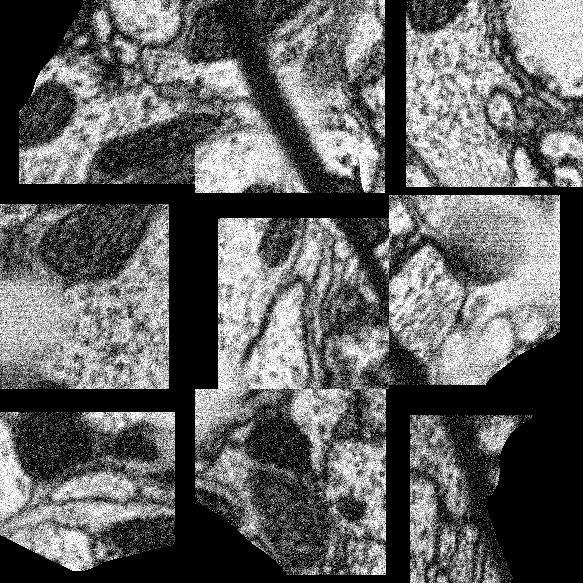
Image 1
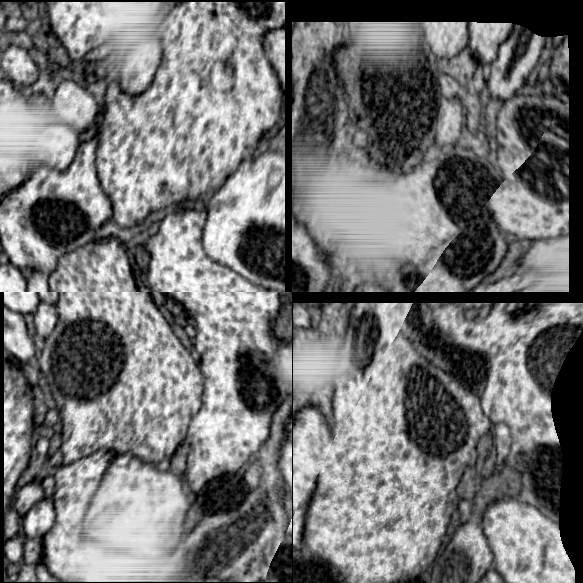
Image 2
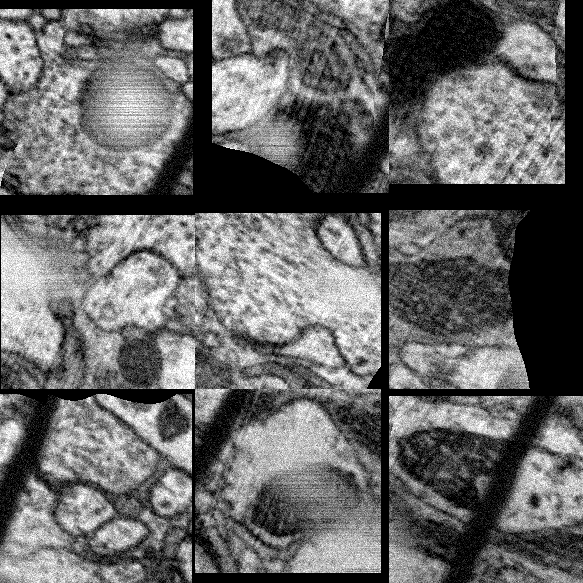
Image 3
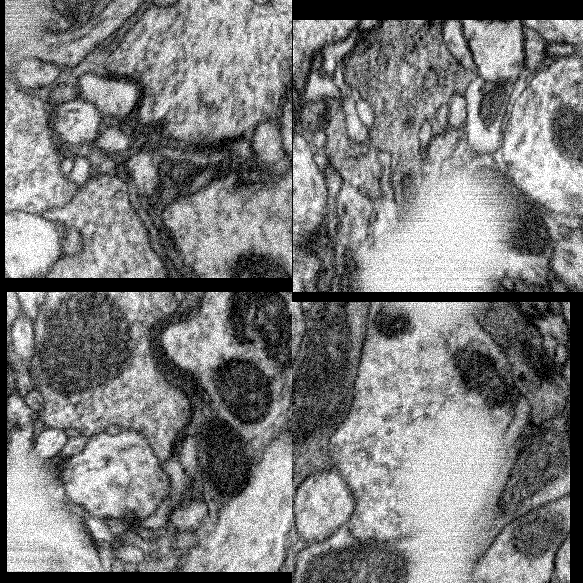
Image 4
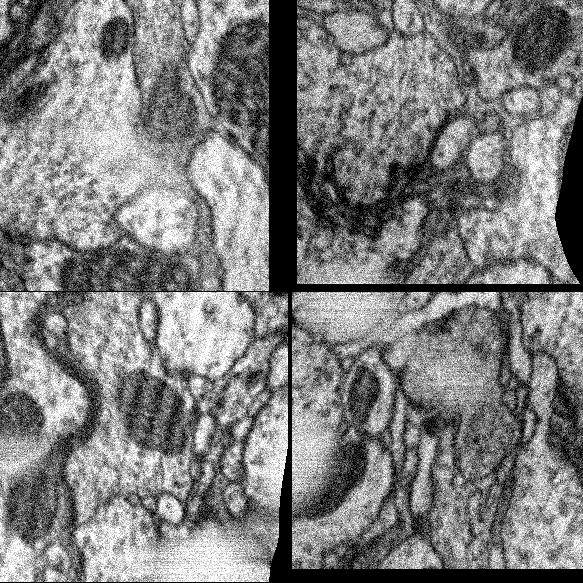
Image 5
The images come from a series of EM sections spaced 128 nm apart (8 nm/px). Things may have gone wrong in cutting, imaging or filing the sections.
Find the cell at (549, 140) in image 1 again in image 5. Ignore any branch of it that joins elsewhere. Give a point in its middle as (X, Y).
(457, 133)

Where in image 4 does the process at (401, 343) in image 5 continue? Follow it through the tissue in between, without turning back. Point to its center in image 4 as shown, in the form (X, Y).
(457, 103)

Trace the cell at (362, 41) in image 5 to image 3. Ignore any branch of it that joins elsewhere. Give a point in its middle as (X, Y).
(316, 344)

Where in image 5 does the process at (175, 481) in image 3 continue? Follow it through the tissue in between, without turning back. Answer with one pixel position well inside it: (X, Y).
(520, 101)

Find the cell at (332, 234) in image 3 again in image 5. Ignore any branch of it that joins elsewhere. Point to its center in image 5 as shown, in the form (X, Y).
(406, 18)

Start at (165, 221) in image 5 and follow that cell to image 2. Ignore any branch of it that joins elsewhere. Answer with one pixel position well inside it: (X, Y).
(309, 452)

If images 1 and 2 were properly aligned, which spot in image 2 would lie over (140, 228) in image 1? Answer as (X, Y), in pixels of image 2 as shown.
(398, 408)

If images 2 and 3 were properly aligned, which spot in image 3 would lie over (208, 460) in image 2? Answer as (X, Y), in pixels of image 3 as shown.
(166, 350)

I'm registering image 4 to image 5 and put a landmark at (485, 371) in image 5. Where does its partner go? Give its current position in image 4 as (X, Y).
(382, 84)

